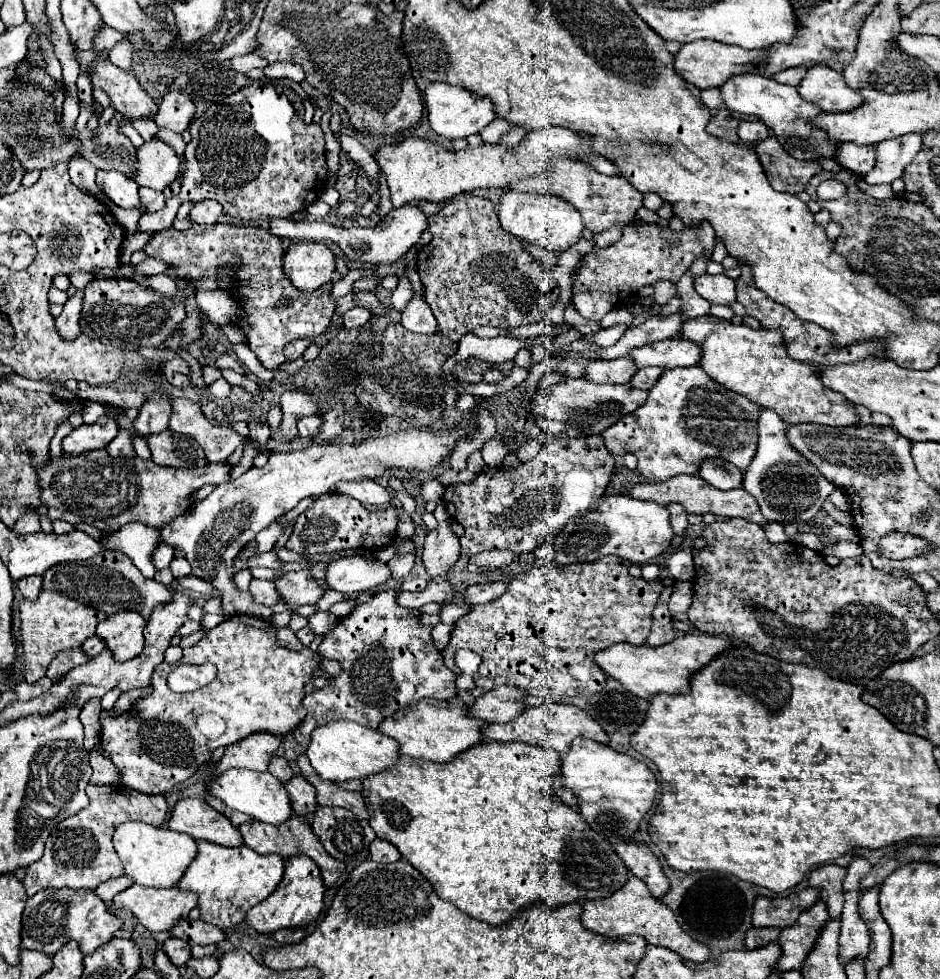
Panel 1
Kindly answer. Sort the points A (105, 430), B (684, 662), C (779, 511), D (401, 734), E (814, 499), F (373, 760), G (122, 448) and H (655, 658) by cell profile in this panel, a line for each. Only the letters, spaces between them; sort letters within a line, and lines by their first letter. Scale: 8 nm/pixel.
A
B H
C E
D
F
G

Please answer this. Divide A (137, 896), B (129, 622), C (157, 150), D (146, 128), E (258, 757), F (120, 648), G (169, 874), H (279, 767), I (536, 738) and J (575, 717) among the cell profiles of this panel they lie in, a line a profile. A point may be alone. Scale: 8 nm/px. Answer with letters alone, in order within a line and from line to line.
A
B F
C
D
E
G
H
I J

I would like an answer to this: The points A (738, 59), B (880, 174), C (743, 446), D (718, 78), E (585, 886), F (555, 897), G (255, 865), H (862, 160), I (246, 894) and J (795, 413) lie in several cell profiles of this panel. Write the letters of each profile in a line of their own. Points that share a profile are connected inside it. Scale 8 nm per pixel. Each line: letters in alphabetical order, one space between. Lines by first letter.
A D
B
C
E F
G I
H
J

